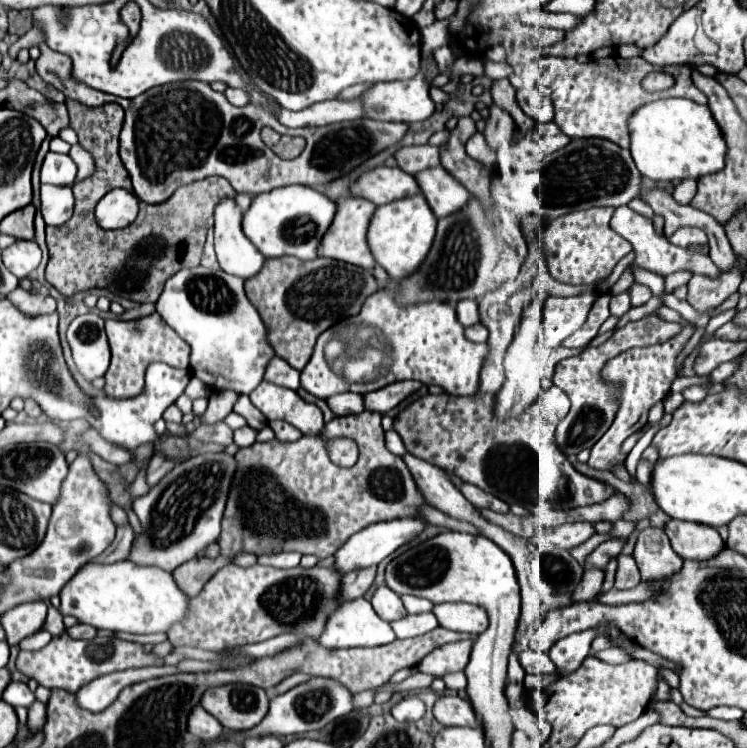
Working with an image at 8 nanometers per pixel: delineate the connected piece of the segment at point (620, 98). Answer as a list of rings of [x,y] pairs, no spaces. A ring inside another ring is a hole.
[[[541,56],[535,62],[523,66],[523,82],[525,86],[539,88],[541,94],[549,96],[555,106],[553,122],[571,138],[589,138],[599,136],[611,142],[617,142],[621,148],[629,148],[629,114],[639,110],[641,106],[663,100],[663,98],[689,98],[697,104],[707,104],[707,96],[691,84],[691,68],[687,64],[673,66],[651,66],[645,58],[621,58],[609,56],[601,60],[577,62],[575,58],[555,58]],[[665,70],[675,76],[675,86],[665,92],[649,94],[641,88],[641,78],[647,72]]]

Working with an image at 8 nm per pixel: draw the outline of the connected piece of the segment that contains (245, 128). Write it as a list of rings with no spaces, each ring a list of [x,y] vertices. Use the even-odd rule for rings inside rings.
[[[41,42],[39,48],[41,56],[35,61],[39,76],[47,84],[57,86],[67,98],[73,98],[85,106],[101,106],[107,102],[117,102],[123,106],[125,124],[121,130],[121,160],[133,180],[135,196],[147,204],[161,204],[179,186],[207,176],[223,176],[231,182],[235,192],[245,192],[251,196],[289,184],[329,184],[349,174],[371,156],[401,142],[409,130],[403,122],[379,122],[371,118],[337,122],[323,128],[288,129],[277,122],[277,114],[257,110],[257,106],[249,104],[235,108],[223,92],[215,92],[207,82],[197,80],[163,84],[133,100],[123,100],[77,82],[71,74],[73,62],[67,54],[51,50],[45,42]],[[265,126],[281,135],[305,138],[307,146],[303,154],[297,160],[283,160],[275,156],[273,150],[269,150],[269,146],[261,140],[261,128]]]

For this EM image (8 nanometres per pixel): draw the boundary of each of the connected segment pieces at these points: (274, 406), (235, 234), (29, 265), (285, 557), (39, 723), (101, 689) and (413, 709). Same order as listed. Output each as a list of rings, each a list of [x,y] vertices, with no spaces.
[[[263,380],[249,398],[267,420],[285,420],[303,434],[319,434],[324,426],[321,410],[289,388]]]
[[[221,200],[215,208],[215,252],[227,274],[253,278],[265,264],[265,256],[241,230],[241,212],[235,200]]]
[[[17,240],[3,250],[3,264],[17,276],[27,278],[41,264],[41,248],[35,240]]]
[[[281,552],[281,554],[265,554],[259,556],[259,564],[263,566],[273,566],[273,568],[295,568],[299,566],[301,554],[293,554],[293,552]]]
[[[35,702],[29,708],[29,722],[27,722],[27,726],[29,726],[31,732],[39,732],[43,728],[43,724],[45,724],[45,704]]]
[[[149,666],[149,668],[131,668],[123,672],[113,672],[85,684],[75,694],[75,702],[79,708],[85,708],[87,712],[103,712],[109,704],[113,704],[113,700],[119,696],[119,692],[125,686],[175,672],[177,672],[175,666]]]
[[[409,694],[393,706],[391,714],[397,722],[417,722],[425,716],[425,704],[415,694]]]

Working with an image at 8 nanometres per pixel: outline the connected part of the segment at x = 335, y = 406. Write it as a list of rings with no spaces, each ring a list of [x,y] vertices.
[[[343,392],[337,394],[333,398],[327,398],[329,408],[337,414],[337,416],[347,416],[347,414],[359,414],[365,410],[365,400],[361,394],[355,392]]]

